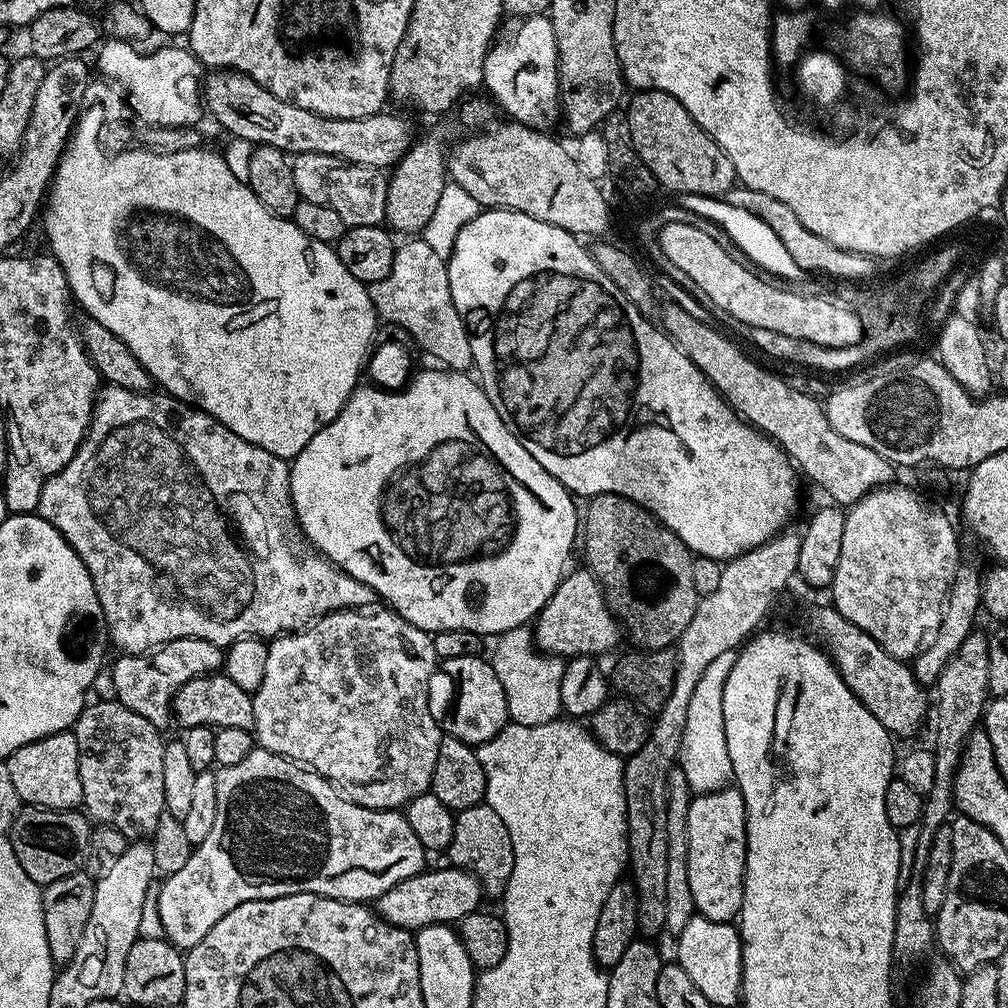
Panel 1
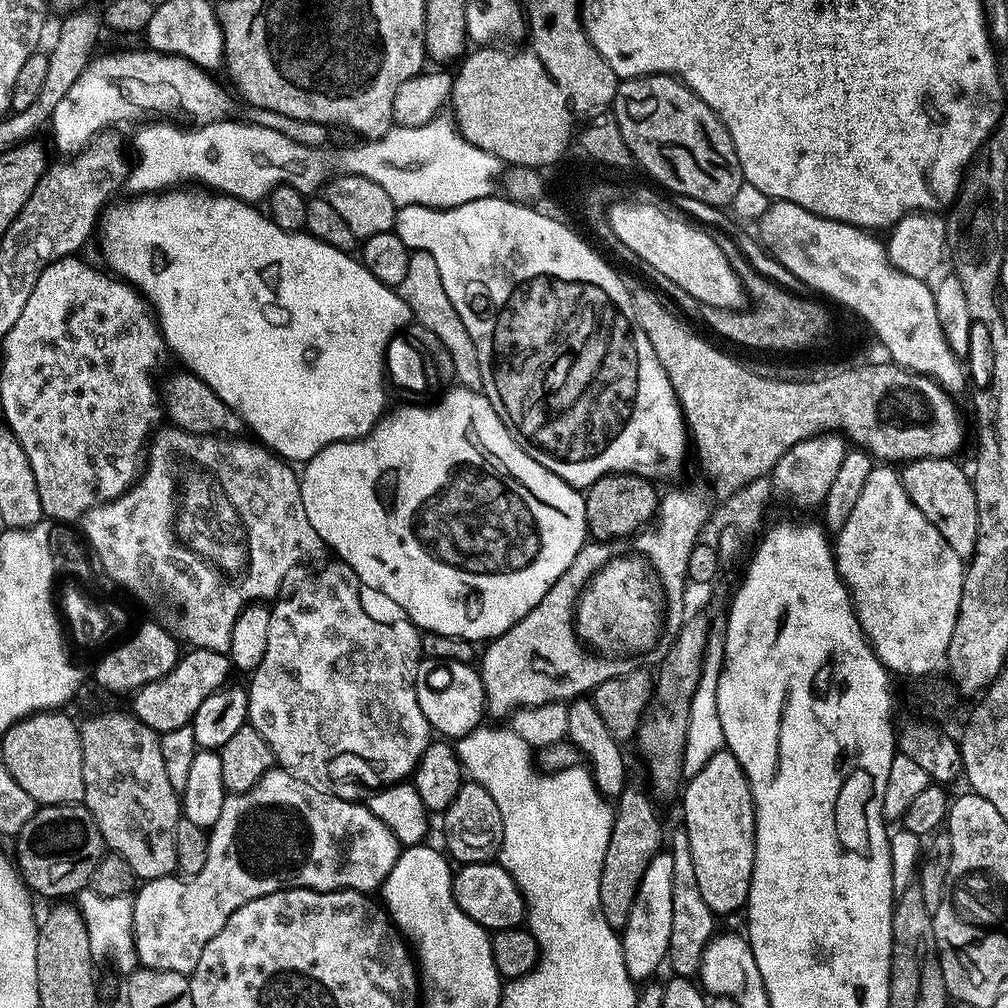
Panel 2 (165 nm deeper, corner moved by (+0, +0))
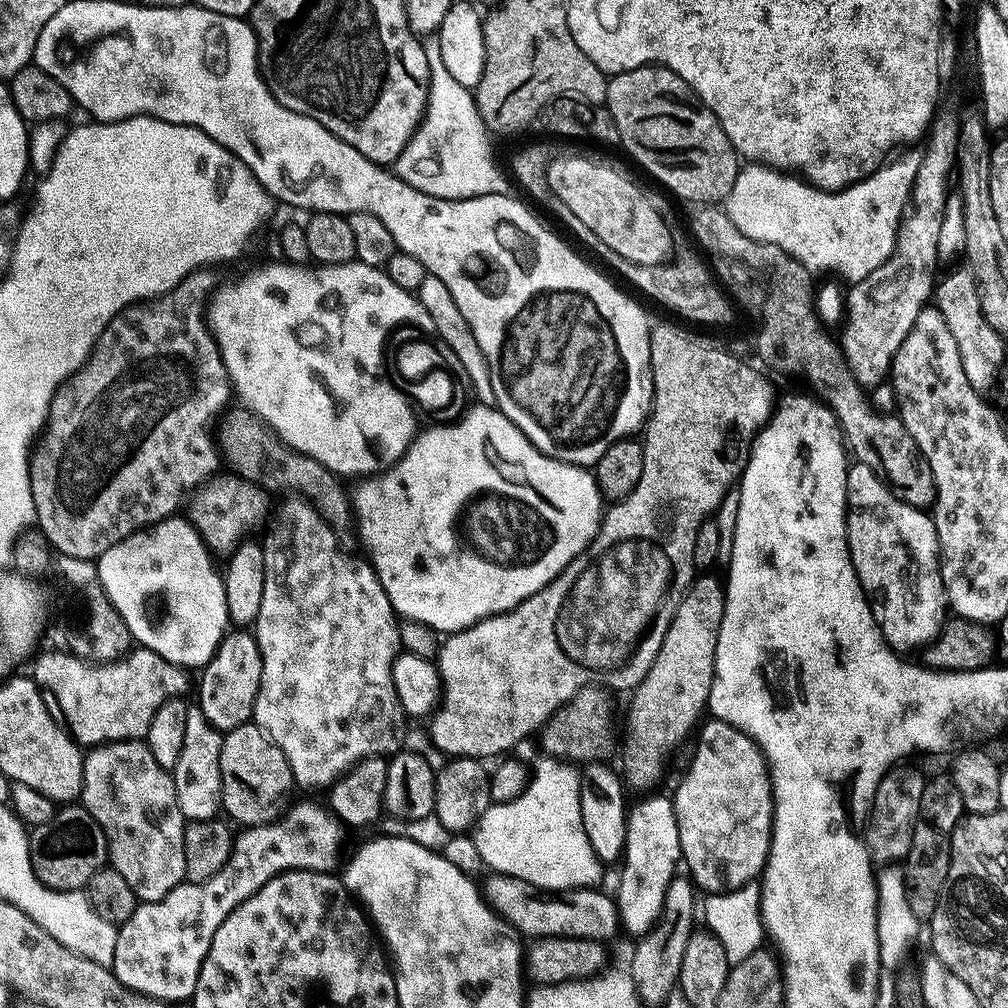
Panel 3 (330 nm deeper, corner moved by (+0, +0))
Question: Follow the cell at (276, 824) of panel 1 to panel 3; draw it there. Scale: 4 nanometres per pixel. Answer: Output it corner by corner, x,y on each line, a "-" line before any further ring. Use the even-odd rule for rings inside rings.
323,803
320,804
296,804
288,813
285,811
279,818
270,821
268,824
253,824
245,827
244,832
235,837
232,841
232,853
228,861
222,866
222,870
218,870
218,874
214,878
210,878
204,884
189,884
187,882
179,884
174,890
170,890
170,894
166,894
166,898
162,898
158,902
137,903
134,914
124,924
119,925
116,934
116,945
114,946
114,958
110,965
112,973
118,978
118,982
122,982
122,986
134,992
140,992
144,996
152,996
155,1000
172,1002
172,1000
187,1001
196,989
198,982
198,973
204,961
204,956
210,950
210,942
214,938
214,934
218,930
218,926
222,926
222,922
226,922
226,918
238,905
246,898
250,898
262,886
266,886
266,882
270,882
270,878
274,878
283,872
297,872
298,870
310,870
311,872
332,872
335,864
340,860
340,843
344,840
345,829
342,827
341,821
337,820
335,815

